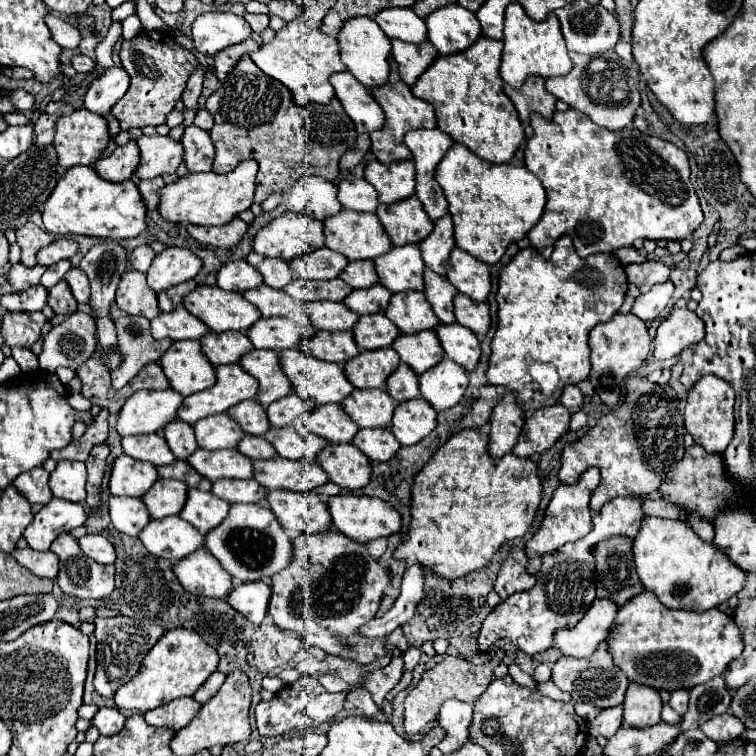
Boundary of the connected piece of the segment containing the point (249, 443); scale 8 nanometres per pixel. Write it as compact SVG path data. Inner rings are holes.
M244 434L242 442L238 442L236 450L242 452L244 456L248 456L250 460L272 458L272 456L276 456L274 446L272 446L270 442L266 442L264 436L250 436L250 434Z

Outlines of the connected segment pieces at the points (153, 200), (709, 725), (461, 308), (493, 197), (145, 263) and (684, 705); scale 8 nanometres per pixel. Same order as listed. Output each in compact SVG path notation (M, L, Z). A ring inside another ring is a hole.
M158 176L158 178L152 178L152 180L140 180L138 184L138 190L142 194L142 200L146 202L146 206L152 210L158 206L158 192L160 188L164 186L164 180Z
M724 712L724 714L720 714L718 718L712 718L710 722L704 722L704 724L700 726L700 730L702 730L708 738L712 738L714 742L722 744L722 742L728 742L728 740L738 738L738 736L744 732L744 724L742 724L738 718L734 718L734 714Z
M456 294L454 298L454 316L456 322L470 328L474 334L484 336L490 328L490 310L486 302L474 302L464 294Z
M462 144L450 146L446 158L442 158L442 162L438 164L436 182L442 186L446 200L450 204L456 246L486 264L496 264L512 242L522 240L528 234L528 230L540 220L546 204L546 194L542 184L528 168L512 166L512 164L490 164L470 154L470 150Z
M144 244L144 246L138 246L138 248L132 250L132 254L130 254L130 264L132 264L136 270L146 272L146 270L150 268L152 258L154 258L154 250L152 250L148 244Z
M676 690L676 692L672 692L670 706L672 706L680 716L686 714L686 710L688 710L688 690Z

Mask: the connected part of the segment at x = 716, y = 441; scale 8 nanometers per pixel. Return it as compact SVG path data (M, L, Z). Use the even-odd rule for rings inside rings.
M712 374L702 376L688 392L684 426L694 442L708 452L724 452L734 434L734 388L730 386L730 382L722 382L722 378L714 378Z

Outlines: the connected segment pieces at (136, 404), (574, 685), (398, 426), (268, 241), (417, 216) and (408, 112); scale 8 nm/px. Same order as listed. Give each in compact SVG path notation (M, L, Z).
M172 388L134 392L118 414L118 434L152 434L176 418L184 396Z
M598 646L598 650L590 658L560 658L552 666L552 682L564 690L574 694L578 702L590 702L598 708L612 708L624 702L624 694L628 690L628 680L622 670L612 662L606 646Z
M414 398L410 402L400 402L392 418L392 434L404 446L412 446L428 436L436 428L436 410L424 400Z
M294 212L272 218L268 226L260 228L252 238L254 252L270 258L280 258L284 262L308 254L320 246L324 246L322 222L314 222L304 214Z
M416 196L404 198L402 202L394 202L390 206L380 204L376 210L376 216L380 218L380 222L394 246L418 244L434 228L432 220L424 212L424 208Z
M390 58L388 62L390 62L390 78L388 78L388 82L386 82L384 86L372 90L374 100L382 106L382 110L384 110L384 114L386 114L386 122L384 122L384 126L382 126L380 130L376 130L376 132L370 134L370 140L372 140L370 150L372 150L372 154L374 154L380 162L384 162L384 164L388 164L388 162L392 162L392 160L412 158L412 156L408 154L408 148L402 144L402 142L404 142L404 134L406 134L408 130L414 130L414 128L436 128L434 106L430 106L428 102L416 98L416 96L410 92L410 88L402 82L402 78L400 78L400 74L398 74L398 68L396 68L396 62L394 62L392 58Z

